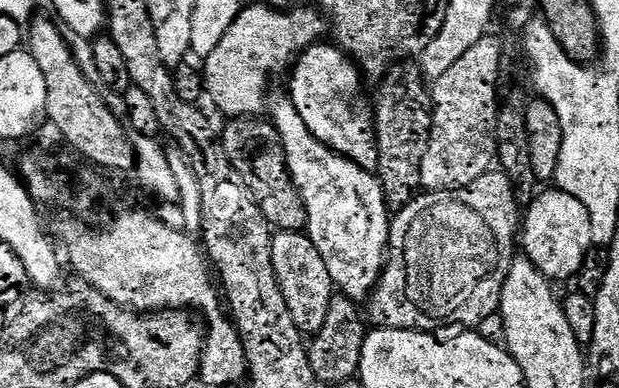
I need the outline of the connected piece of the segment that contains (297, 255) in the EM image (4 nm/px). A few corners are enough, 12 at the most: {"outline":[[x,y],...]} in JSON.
{"outline":[[276,232],[272,265],[298,330],[326,323],[335,286],[308,234]]}

